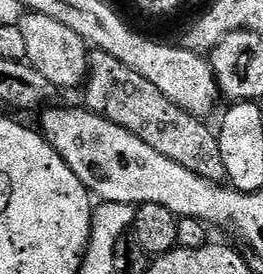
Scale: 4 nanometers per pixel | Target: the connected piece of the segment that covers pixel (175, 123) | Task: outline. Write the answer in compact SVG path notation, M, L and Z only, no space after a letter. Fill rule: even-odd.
M96 50L91 59L92 69L86 80L86 108L94 113L112 116L113 112L125 111L126 122L130 128L141 131L146 141L152 142L153 149L164 157L187 167L188 170L207 180L224 182L227 179L225 163L221 157L219 139L216 132L206 126L200 118L192 116L181 106L169 100L151 81L147 81L131 68L127 68L117 57L111 56L105 50Z

